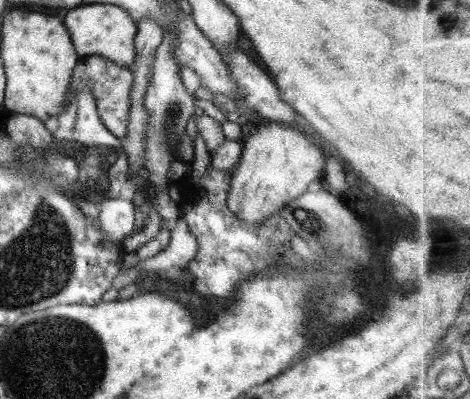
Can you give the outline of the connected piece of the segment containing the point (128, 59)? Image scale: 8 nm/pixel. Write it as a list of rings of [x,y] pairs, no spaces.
[[[84,4],[68,9],[63,23],[72,37],[80,58],[100,55],[118,64],[120,68],[132,68],[134,50],[136,50],[134,40],[138,27],[124,9],[113,4]]]

